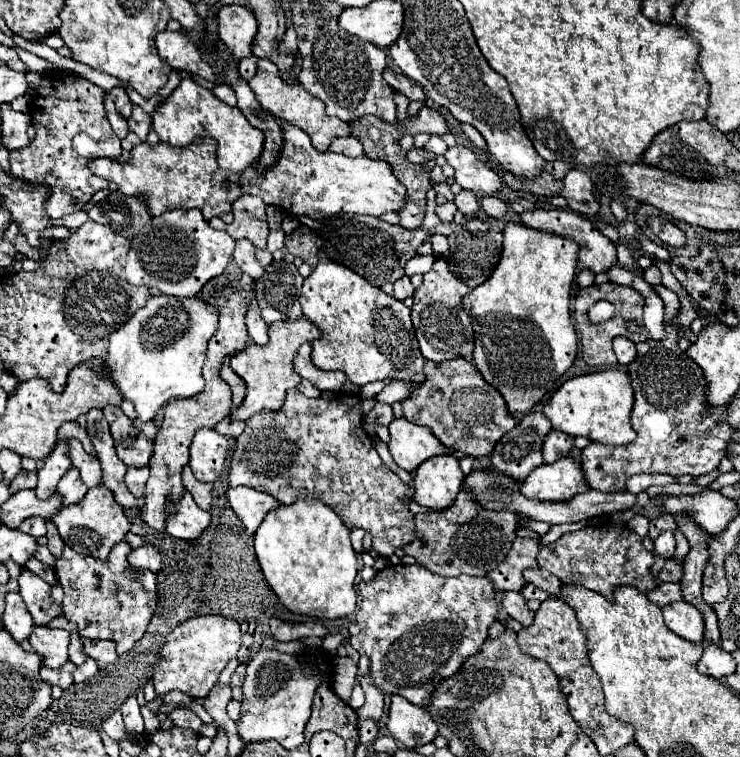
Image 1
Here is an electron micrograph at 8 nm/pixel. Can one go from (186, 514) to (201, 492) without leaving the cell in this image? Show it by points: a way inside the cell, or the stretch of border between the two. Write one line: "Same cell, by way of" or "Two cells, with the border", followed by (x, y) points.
Two cells, with the border (186, 491), (191, 493), (191, 496), (193, 496), (193, 500), (197, 503), (197, 506), (199, 506), (199, 508), (202, 508), (206, 511), (210, 511)

